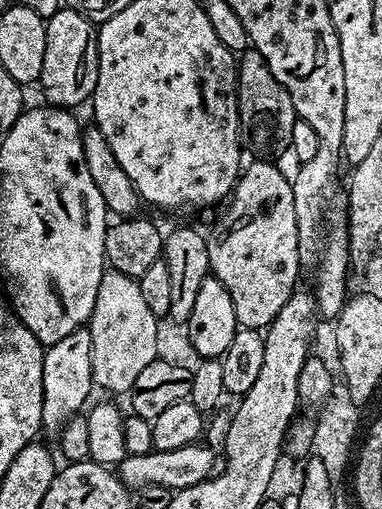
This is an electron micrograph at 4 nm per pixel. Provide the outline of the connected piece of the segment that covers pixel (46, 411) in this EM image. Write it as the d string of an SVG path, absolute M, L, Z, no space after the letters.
M75 329L70 335L47 346L42 363L42 429L46 434L59 434L66 422L72 420L89 404L88 396L94 393L92 383L92 331Z

